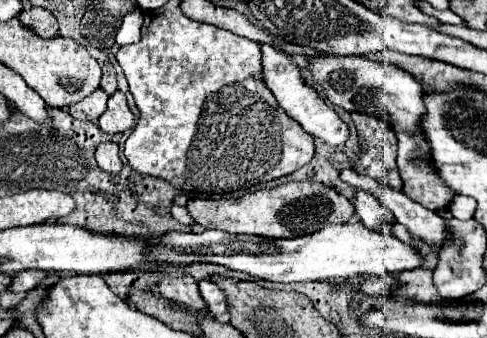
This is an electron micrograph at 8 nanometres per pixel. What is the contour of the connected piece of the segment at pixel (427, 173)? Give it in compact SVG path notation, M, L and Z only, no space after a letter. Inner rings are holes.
M320 56L310 62L310 72L314 82L324 88L326 98L344 108L346 112L364 112L368 116L380 118L398 138L398 170L404 182L404 194L410 200L416 200L424 208L438 212L450 206L450 200L456 196L448 184L438 176L430 146L426 142L420 120L426 112L424 108L424 86L414 76L408 76L404 70L392 64L380 64L368 60L366 56Z

